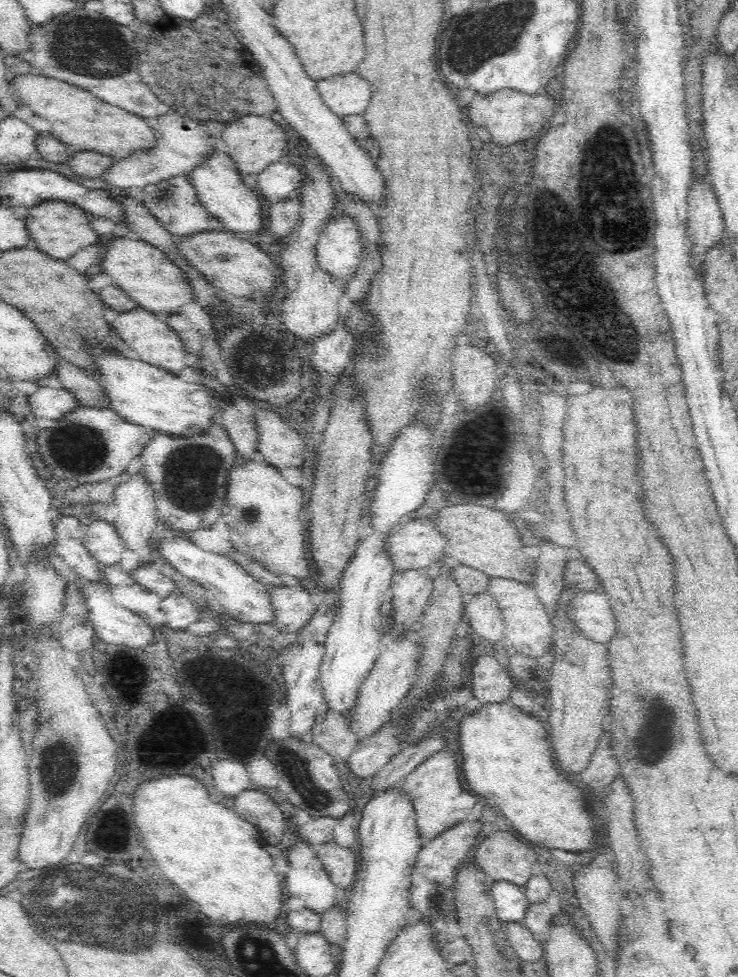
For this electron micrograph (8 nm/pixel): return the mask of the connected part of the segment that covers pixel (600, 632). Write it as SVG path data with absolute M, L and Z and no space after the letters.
M578 592L570 606L570 621L586 640L600 644L610 642L616 622L610 602L602 592Z

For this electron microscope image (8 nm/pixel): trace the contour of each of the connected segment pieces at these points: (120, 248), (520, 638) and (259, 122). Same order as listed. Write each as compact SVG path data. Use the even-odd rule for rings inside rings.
M112 237L105 246L104 253L100 262L96 266L106 276L110 276L111 285L116 286L128 295L135 304L140 304L141 308L151 312L157 317L164 317L172 313L180 313L182 309L192 300L192 288L188 283L186 275L182 269L176 266L168 257L164 256L160 249L148 244L140 239L131 239L128 237Z
M489 578L486 591L497 602L504 622L505 642L508 649L524 656L539 658L543 656L553 636L553 626L546 616L546 609L540 603L529 583L504 578Z
M242 116L237 121L225 124L221 138L242 181L247 176L261 174L286 154L284 149L287 147L287 139L284 130L269 117Z

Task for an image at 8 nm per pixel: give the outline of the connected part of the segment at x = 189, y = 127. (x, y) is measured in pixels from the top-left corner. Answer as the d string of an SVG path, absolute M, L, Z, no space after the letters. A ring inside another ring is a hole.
M170 110L162 116L144 118L154 133L155 144L152 149L143 149L134 155L116 159L101 177L108 190L112 187L119 189L142 191L148 184L157 184L162 180L190 173L193 167L199 166L215 148L212 140L204 131L204 123L184 117Z

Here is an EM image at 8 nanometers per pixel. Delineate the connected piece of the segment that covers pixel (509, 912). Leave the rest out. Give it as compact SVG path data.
M493 881L490 894L496 917L500 922L521 923L524 920L524 914L530 904L528 904L520 886L508 881Z

